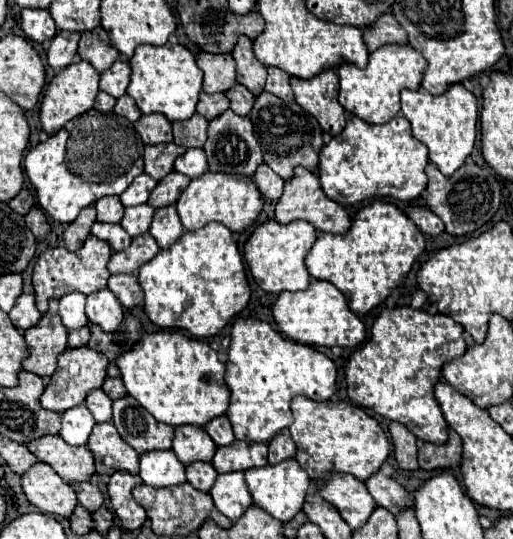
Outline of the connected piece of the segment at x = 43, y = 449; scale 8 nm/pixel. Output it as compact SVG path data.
M44 435L32 443L28 449L38 457L54 467L54 471L66 481L88 481L94 473L94 457L88 447L72 447L60 435Z

